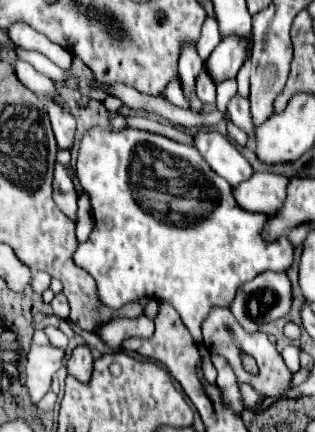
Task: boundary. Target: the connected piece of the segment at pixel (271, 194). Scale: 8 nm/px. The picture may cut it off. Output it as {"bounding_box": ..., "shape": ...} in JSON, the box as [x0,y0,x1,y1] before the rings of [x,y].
{"bounding_box":[234,172,292,214],"shape":[[[256,172],[250,180],[234,188],[234,198],[240,208],[248,212],[276,214],[276,210],[280,210],[280,202],[284,202],[290,180],[292,178],[286,174]]]}

